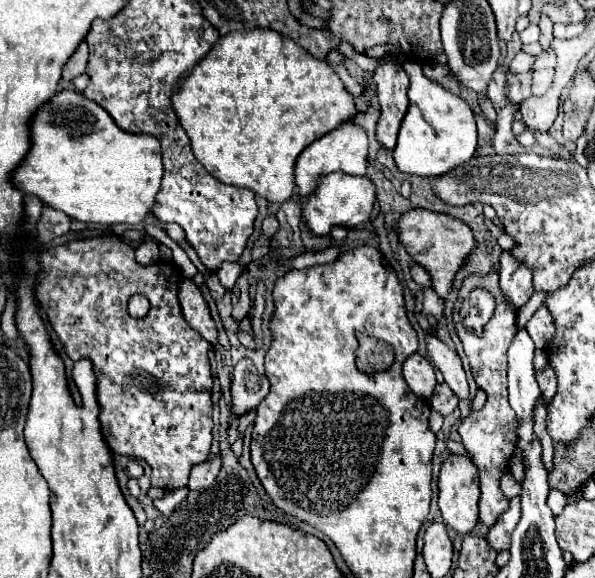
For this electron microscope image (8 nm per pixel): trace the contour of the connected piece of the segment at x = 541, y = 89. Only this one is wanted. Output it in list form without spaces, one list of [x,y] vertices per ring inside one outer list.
[[[546,68],[546,70],[534,70],[532,94],[540,96],[540,94],[548,92],[548,88],[552,86],[552,74],[554,74],[554,70],[552,70],[552,68]]]

